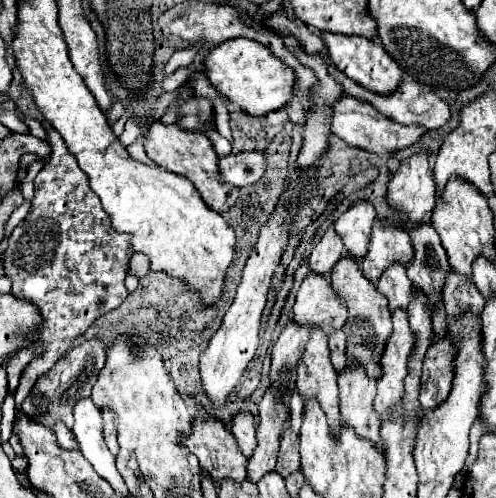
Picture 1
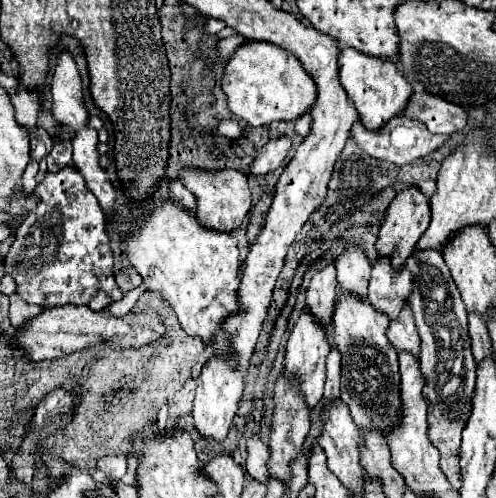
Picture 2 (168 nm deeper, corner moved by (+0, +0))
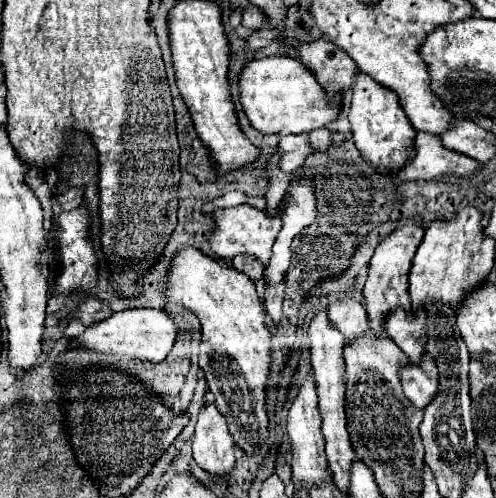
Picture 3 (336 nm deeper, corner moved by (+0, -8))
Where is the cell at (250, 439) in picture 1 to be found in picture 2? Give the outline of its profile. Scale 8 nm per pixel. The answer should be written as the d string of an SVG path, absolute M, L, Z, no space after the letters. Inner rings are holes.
M258 436L248 438L246 446L248 446L246 472L258 482L268 482L268 478L270 478L270 474L268 474L268 458L270 458L268 446Z

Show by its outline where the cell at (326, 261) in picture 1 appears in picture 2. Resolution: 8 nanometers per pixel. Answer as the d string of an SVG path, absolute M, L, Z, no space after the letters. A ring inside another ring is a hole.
M328 264L310 280L310 288L306 294L306 308L324 328L328 328L332 322L336 300L338 300L336 268L334 264Z

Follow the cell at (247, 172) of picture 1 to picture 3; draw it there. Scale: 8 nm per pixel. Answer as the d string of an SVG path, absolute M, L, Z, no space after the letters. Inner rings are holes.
M296 134L296 136L282 136L280 142L278 142L278 146L276 146L276 152L280 154L278 168L282 172L292 174L294 170L302 168L306 156L312 154L314 150L308 144L306 134Z

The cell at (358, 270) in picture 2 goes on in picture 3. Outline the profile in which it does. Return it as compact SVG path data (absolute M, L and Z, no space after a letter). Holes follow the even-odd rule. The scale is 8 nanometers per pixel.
M338 296L328 306L328 316L334 320L334 324L338 324L338 330L344 334L346 342L364 336L370 330L364 304L350 296Z

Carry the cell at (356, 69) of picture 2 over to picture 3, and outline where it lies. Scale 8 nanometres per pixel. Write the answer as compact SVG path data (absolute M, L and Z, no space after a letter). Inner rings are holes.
M356 72L348 120L352 124L352 136L356 148L360 150L364 160L370 162L378 172L398 170L412 158L412 146L414 146L412 140L416 136L416 130L406 118L408 116L406 112L402 112L400 98L394 90L378 84L364 72Z

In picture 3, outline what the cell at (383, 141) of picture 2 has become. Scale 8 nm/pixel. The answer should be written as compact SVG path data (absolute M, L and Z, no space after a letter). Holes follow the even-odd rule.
M418 132L416 138L414 138L414 158L400 170L392 172L392 176L396 180L430 180L430 178L438 178L438 176L444 176L444 174L474 174L476 168L478 168L478 160L470 158L470 156L464 156L460 152L454 152L454 150L448 150L440 144L440 138L434 136L434 134L428 134L428 132Z

